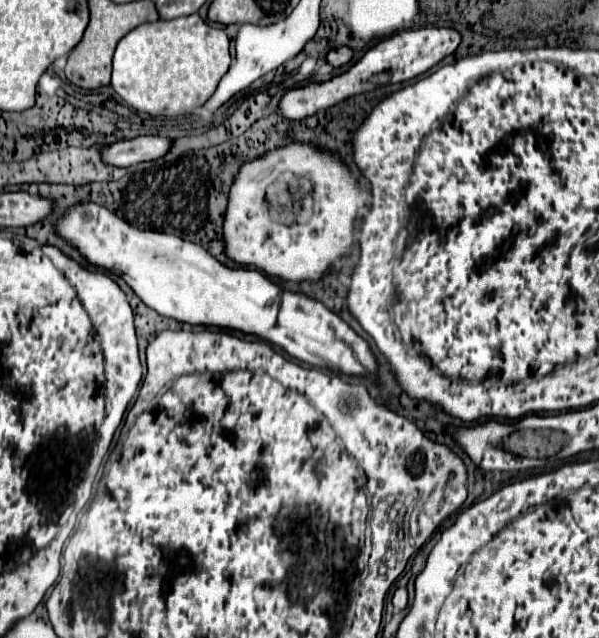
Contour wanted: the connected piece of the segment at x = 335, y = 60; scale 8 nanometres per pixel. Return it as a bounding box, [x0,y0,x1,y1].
[327,47,353,67]

